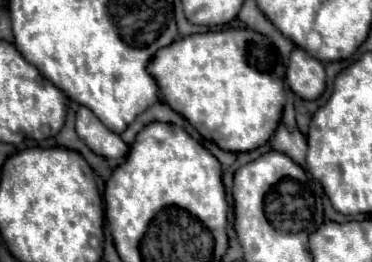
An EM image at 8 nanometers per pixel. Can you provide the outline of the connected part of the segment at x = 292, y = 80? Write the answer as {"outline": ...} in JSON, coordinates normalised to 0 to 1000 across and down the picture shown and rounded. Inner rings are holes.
{"outline":[[[796,179],[780,210],[780,248],[769,271],[769,309],[780,340],[812,378],[855,378],[876,332],[871,302],[871,248]]]}

